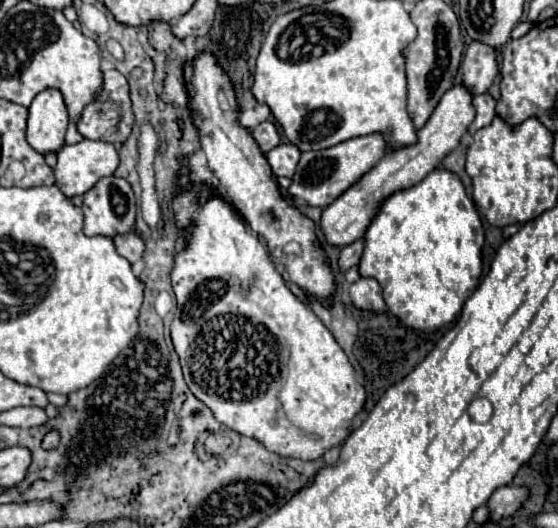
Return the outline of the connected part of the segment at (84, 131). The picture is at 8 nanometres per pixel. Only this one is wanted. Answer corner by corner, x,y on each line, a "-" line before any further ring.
116,69
112,71
104,71
104,83
100,93
96,95
96,99
86,105
86,109
82,111
80,119
78,119
78,133
84,139
92,139
92,141
106,141
112,145
120,145
128,139
130,131
134,125
134,113
132,113
132,103
130,103
130,93
128,93
128,81
122,73
118,73

